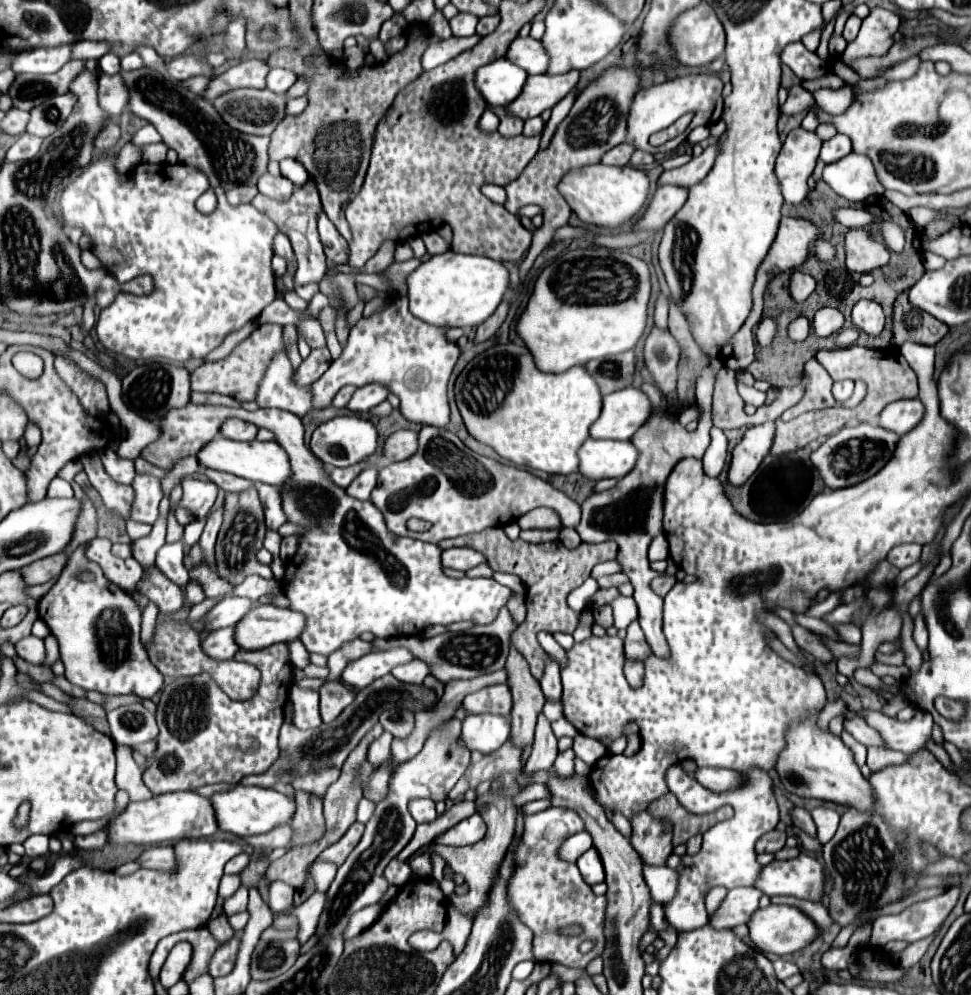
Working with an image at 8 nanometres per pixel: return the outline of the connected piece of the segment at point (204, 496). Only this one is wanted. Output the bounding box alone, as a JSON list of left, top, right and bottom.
[178,478,218,520]

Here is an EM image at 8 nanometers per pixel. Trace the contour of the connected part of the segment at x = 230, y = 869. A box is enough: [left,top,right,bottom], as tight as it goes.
[224,852,250,874]

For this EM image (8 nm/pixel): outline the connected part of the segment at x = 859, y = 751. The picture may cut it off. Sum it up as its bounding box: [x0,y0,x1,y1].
[840,730,866,766]

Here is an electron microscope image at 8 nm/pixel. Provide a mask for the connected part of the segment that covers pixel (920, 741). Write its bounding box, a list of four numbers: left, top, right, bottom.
[868,710,934,754]

